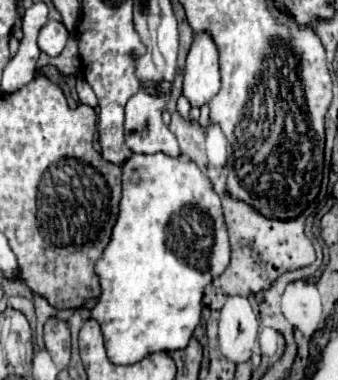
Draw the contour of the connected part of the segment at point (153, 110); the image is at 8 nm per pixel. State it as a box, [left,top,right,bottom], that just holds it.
[126,82,180,156]

